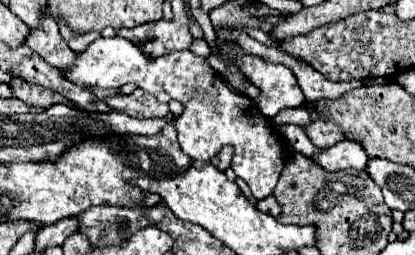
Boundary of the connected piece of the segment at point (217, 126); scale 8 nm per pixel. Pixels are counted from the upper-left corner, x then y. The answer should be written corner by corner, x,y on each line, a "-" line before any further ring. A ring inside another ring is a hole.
100,37
78,55
66,77
82,87
98,85
106,89
118,89
126,83
136,83
144,91
166,91
184,107
184,111
174,119
182,151
192,159
206,163
224,145
232,145
232,169
250,185
250,191
256,199
266,199
274,193
278,177
292,155
288,141
276,133
272,121
266,119
264,123
264,115
258,111
256,103
244,93
232,91
224,77
212,69
208,59
194,55
190,49
168,53
166,57
146,57
146,53
142,53
142,49
138,49
138,45
132,41
122,37

